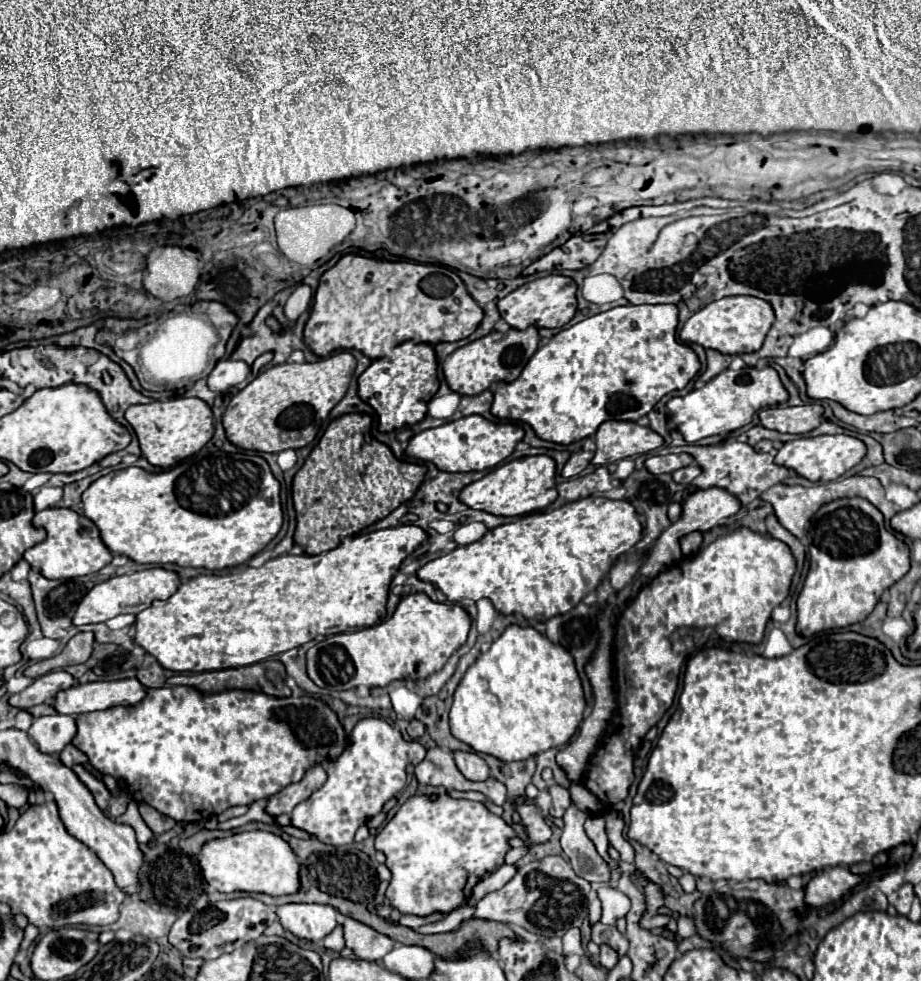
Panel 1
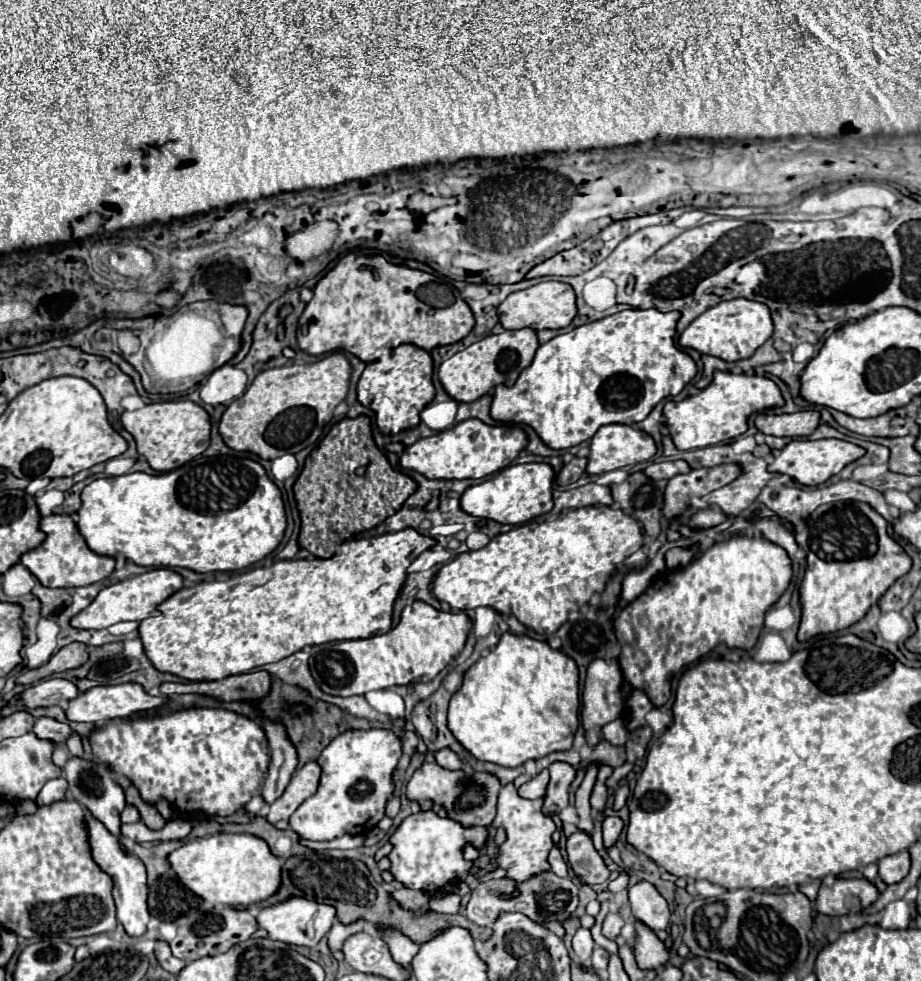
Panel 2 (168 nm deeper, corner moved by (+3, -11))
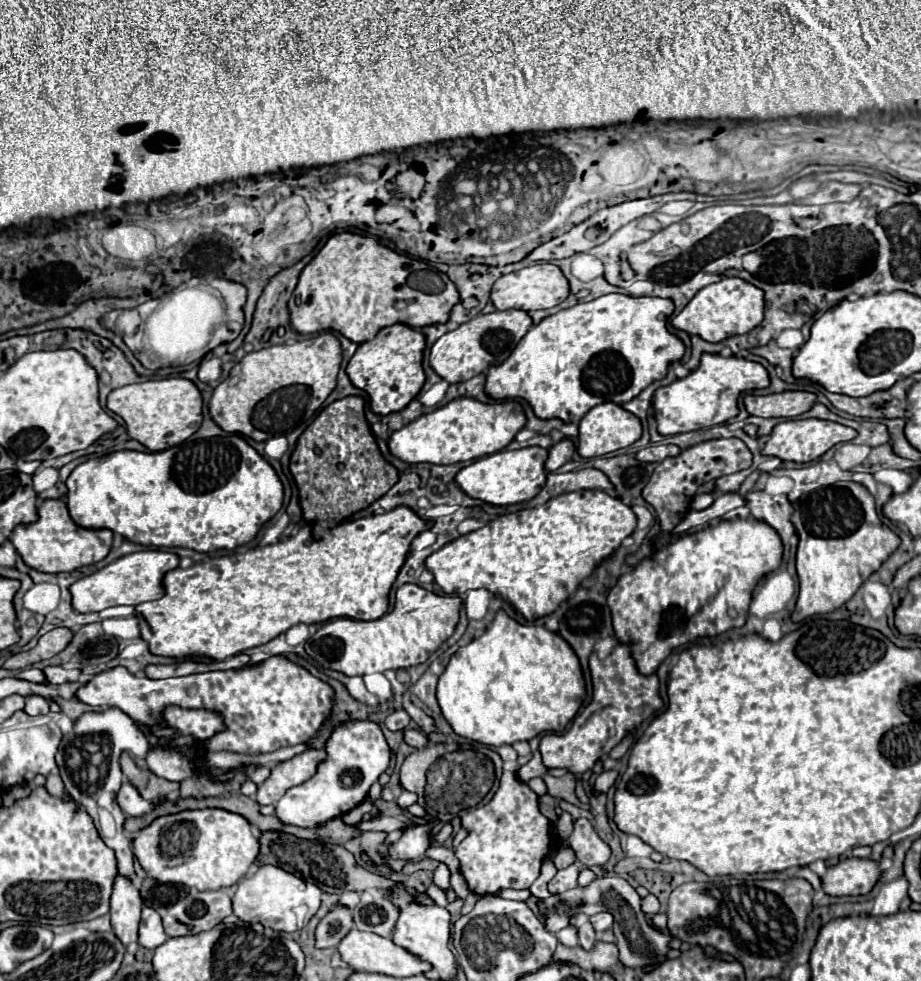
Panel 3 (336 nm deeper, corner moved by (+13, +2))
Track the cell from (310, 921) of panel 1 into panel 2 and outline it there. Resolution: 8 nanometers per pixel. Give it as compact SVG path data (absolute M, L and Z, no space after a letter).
M288 899L284 903L278 903L268 909L260 909L258 923L262 929L268 931L270 939L288 943L288 945L304 945L304 947L316 947L318 941L330 931L334 923L336 911L330 905L322 903L310 903L308 899Z

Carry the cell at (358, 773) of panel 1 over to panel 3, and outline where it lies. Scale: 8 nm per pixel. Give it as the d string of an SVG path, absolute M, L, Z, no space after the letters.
M354 720L338 726L326 742L328 758L318 766L316 776L290 788L276 804L276 816L282 824L300 828L318 828L332 818L340 818L366 796L370 786L390 764L390 746L376 722Z

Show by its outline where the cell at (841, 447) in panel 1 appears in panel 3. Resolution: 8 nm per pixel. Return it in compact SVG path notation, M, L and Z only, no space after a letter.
M808 418L808 420L786 420L774 426L772 434L768 436L768 442L762 448L762 454L766 456L776 456L780 460L792 460L800 464L808 464L812 460L818 460L826 450L830 450L838 442L848 442L856 438L856 430L848 428L838 422L830 420L818 420L818 418Z

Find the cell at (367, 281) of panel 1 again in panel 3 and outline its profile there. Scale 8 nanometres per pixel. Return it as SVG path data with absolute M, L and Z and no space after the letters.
M352 232L334 234L302 270L288 302L290 322L300 334L310 336L322 330L334 330L356 344L372 340L378 330L398 322L412 328L446 322L452 306L460 300L456 286L448 276L442 276L444 288L438 292L412 288L408 286L408 276L416 270L410 256L378 244L372 236Z

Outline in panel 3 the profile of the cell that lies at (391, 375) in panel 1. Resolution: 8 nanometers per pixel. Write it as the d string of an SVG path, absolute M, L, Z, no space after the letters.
M406 324L386 326L372 340L362 342L358 346L358 350L348 362L346 372L356 388L368 392L372 412L386 416L406 408L416 398L426 380L422 370L424 346L426 346L424 334Z

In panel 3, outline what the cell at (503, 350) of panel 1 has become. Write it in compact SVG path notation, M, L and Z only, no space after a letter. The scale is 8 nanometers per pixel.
M496 310L492 314L478 314L476 318L460 324L456 330L446 332L442 338L436 340L430 352L430 366L448 384L470 380L486 372L490 366L502 364L530 330L530 326L532 318L524 310Z

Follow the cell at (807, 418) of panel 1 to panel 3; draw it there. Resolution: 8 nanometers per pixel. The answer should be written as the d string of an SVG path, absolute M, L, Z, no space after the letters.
M786 390L778 394L766 396L744 396L744 406L752 416L762 418L796 418L808 412L816 402L816 394L800 392L800 390Z

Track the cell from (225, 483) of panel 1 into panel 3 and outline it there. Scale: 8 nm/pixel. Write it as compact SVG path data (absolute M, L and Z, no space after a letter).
M206 416L206 420L202 422L202 426L196 434L192 434L186 442L182 442L178 446L172 446L168 450L162 450L162 452L120 450L120 452L106 454L102 458L90 458L90 460L78 464L72 470L72 474L66 480L66 486L68 486L66 504L68 504L72 520L78 526L84 526L84 528L110 528L112 532L118 532L124 538L128 538L136 544L142 544L142 546L150 546L150 548L176 548L176 546L182 546L182 548L192 548L196 552L212 552L212 550L220 550L220 548L234 550L236 546L248 544L250 540L254 540L254 536L260 532L260 528L276 516L276 512L282 508L282 500L284 500L284 486L282 486L278 474L274 472L274 468L270 466L270 462L264 460L242 436L224 432L216 422L210 420L210 416Z

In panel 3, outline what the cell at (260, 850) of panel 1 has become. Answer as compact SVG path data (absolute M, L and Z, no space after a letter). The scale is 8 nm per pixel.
M220 808L182 810L178 814L160 816L142 828L130 846L150 878L198 890L218 890L238 884L260 850L250 822L240 814Z

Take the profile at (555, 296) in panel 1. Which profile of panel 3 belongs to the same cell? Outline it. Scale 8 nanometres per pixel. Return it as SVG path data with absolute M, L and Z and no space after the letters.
M534 264L534 266L522 268L518 272L500 276L492 286L490 298L496 306L496 310L518 308L518 310L530 312L530 310L542 310L542 308L558 306L560 302L564 302L568 298L568 294L570 294L568 280L558 266L554 266L554 264Z

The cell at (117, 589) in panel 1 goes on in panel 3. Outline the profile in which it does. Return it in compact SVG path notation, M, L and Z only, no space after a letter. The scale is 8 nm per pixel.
M140 550L134 554L126 554L106 564L104 568L96 570L94 574L76 580L70 586L72 606L80 612L100 612L104 608L118 606L118 604L138 606L148 600L158 600L164 596L164 586L162 586L164 574L168 570L174 570L178 562L180 558L174 552L166 552L166 550Z

